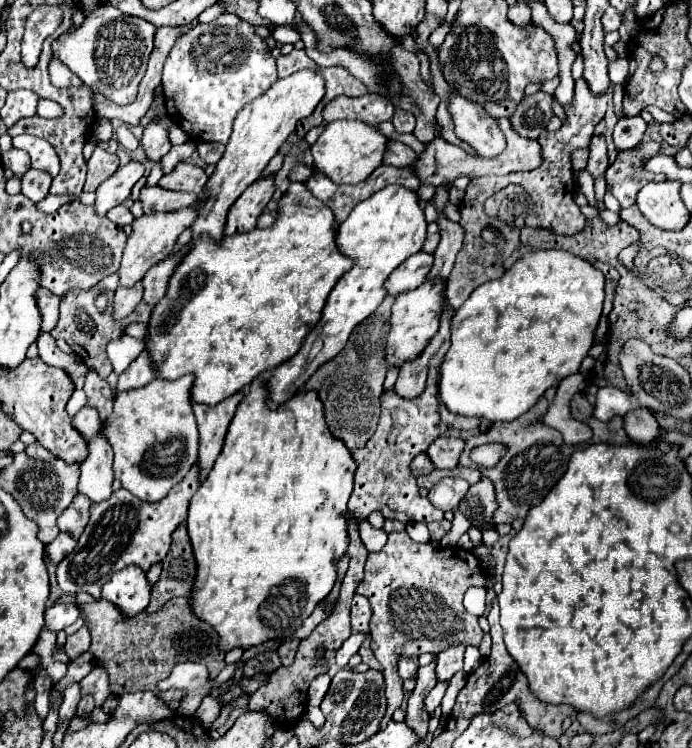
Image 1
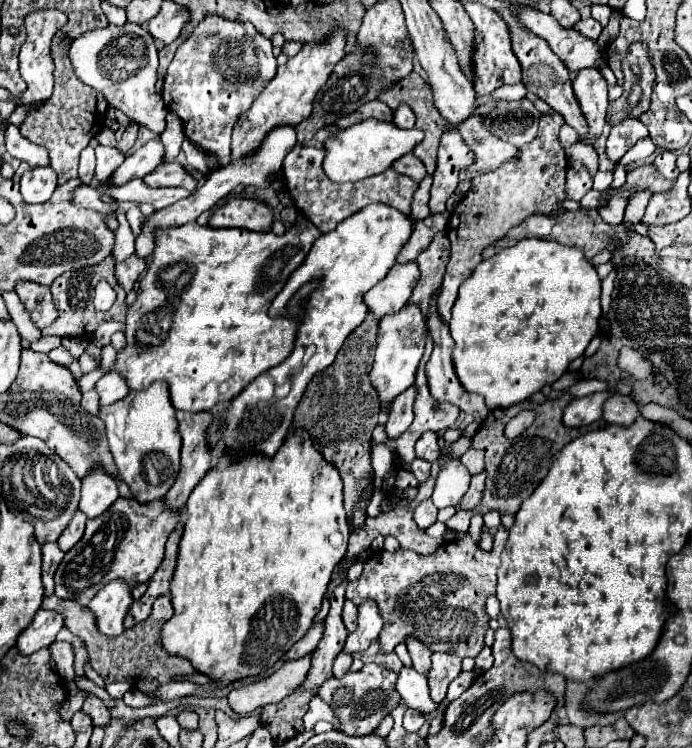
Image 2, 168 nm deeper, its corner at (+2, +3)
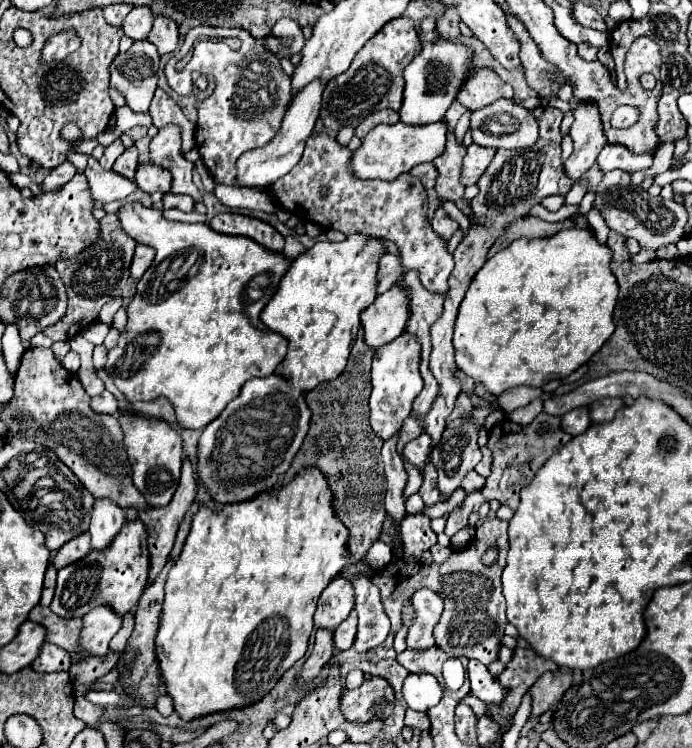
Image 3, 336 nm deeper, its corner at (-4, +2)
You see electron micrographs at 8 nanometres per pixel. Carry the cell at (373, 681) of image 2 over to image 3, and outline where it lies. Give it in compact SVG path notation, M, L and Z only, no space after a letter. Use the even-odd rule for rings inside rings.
M370 677L356 689L346 689L340 699L340 711L352 723L368 723L372 719L386 719L394 711L394 691L386 679Z

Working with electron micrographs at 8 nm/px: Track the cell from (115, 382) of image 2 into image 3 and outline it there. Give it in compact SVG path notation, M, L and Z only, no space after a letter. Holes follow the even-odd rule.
M104 391L100 397L92 399L92 409L96 413L110 413L110 415L114 415L114 413L118 413L118 401L116 401L116 397L110 391Z

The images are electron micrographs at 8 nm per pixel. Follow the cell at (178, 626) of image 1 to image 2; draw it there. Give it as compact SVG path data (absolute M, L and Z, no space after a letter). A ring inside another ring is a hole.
M52 594L42 600L42 608L56 610L58 614L64 616L64 626L74 636L80 636L84 640L88 654L90 654L90 664L104 678L106 684L126 680L126 682L130 682L130 686L134 690L152 692L158 686L172 682L172 676L194 674L194 668L190 666L190 662L186 662L184 658L170 658L166 654L166 650L162 650L162 642L160 642L158 634L160 634L162 622L166 622L166 618L170 618L170 614L172 614L172 606L170 606L168 596L158 596L152 606L150 616L146 620L138 622L134 628L120 634L118 638L102 638L98 634L98 630L94 630L94 618L90 618L90 610L86 610L84 606L78 606L78 602L62 602L60 598L56 598Z

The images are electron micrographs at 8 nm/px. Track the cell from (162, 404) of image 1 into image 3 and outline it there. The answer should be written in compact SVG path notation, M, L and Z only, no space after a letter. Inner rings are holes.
M134 413L118 415L120 427L124 431L124 447L132 467L132 479L138 491L144 495L150 507L168 505L180 479L182 467L182 437L164 419L142 417Z

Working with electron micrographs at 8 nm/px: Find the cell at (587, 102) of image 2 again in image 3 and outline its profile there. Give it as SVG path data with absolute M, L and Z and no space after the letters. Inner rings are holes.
M576 103L574 105L574 125L570 129L574 141L574 153L564 163L568 175L578 181L596 161L602 147L608 143L604 139L604 129L600 123L600 111L594 103Z

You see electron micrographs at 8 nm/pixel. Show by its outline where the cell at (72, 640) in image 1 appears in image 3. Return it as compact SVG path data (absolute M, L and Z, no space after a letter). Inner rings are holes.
M44 643L40 655L34 659L32 669L36 671L68 671L72 665L72 653L64 651L62 647L56 647L54 643Z

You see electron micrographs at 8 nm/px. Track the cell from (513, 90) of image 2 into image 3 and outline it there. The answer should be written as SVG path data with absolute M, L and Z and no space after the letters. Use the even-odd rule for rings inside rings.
M466 110L466 112L462 115L462 117L459 119L456 128L455 128L455 133L456 133L456 138L460 143L463 142L464 140L464 135L469 128L470 125L470 116L472 114L471 110Z

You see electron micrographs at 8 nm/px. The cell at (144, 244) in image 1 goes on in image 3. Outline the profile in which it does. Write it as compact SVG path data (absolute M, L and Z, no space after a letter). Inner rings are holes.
M316 79L314 83L308 83L308 87L304 87L290 103L284 119L282 119L282 125L280 125L280 131L264 145L264 147L258 147L258 149L252 149L252 151L246 151L238 163L236 163L236 169L238 169L238 177L236 177L236 185L238 187L258 187L258 189L268 189L272 187L272 183L276 183L280 177L284 177L302 157L302 151L304 151L304 145L306 145L306 139L310 137L312 129L314 129L314 123L318 119L318 111L320 111L320 101L322 101L322 91L324 91L324 85Z

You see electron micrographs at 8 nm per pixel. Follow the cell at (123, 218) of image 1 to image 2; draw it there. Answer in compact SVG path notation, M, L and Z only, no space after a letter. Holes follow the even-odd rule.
M82 184L82 186L74 192L74 204L78 204L78 206L90 206L90 208L98 210L102 216L112 212L112 210L108 208L108 204L104 204L104 202L100 200L98 190L92 188L92 186L86 186L86 184Z

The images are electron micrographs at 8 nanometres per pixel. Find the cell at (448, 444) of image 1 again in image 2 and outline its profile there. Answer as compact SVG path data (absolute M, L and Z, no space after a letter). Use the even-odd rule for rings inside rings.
M424 432L416 442L416 458L434 462L438 458L438 434L436 432Z

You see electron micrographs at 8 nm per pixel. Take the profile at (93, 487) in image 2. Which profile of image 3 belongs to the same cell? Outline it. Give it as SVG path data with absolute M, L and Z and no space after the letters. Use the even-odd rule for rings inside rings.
M96 499L90 519L92 547L94 549L108 547L114 535L124 525L124 521L126 521L124 509L118 503L112 503L112 499Z

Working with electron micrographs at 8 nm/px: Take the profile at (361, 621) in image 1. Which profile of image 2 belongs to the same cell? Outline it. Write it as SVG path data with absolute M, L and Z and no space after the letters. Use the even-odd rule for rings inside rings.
M346 600L344 602L344 610L342 610L342 622L346 626L348 632L354 632L354 626L356 626L356 618L358 618L358 608L354 602Z

